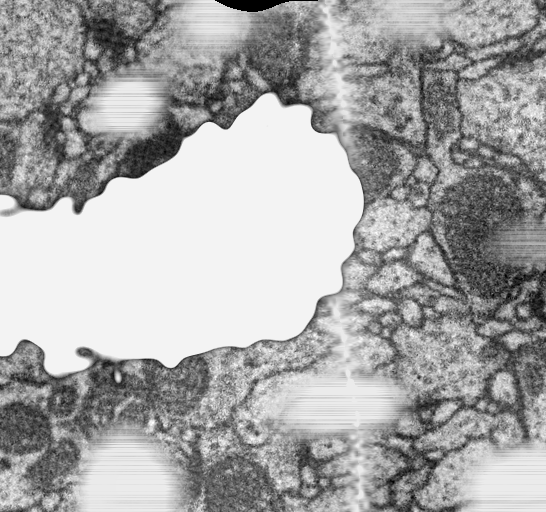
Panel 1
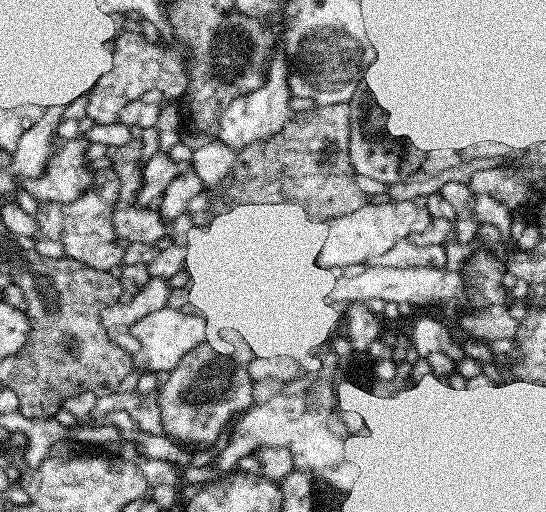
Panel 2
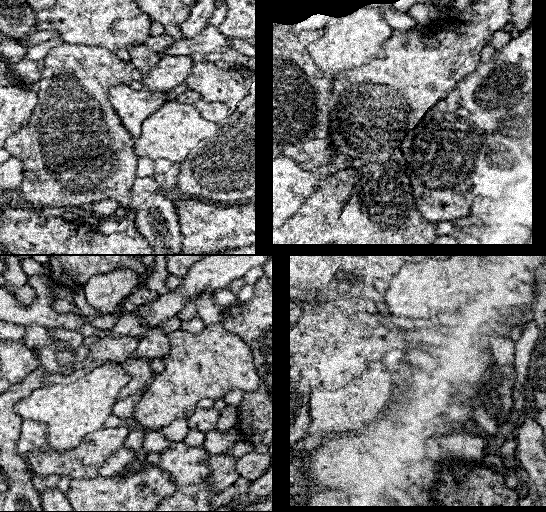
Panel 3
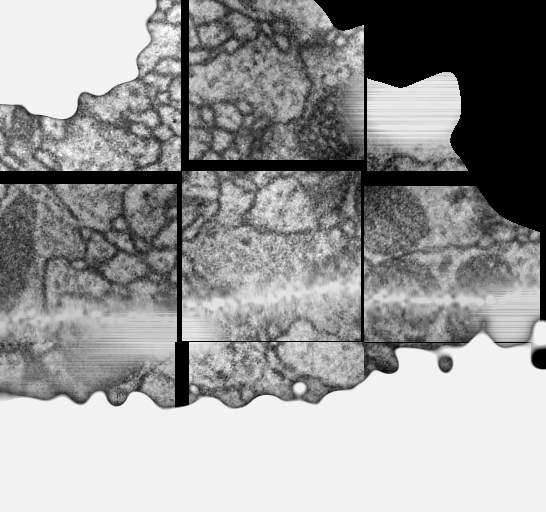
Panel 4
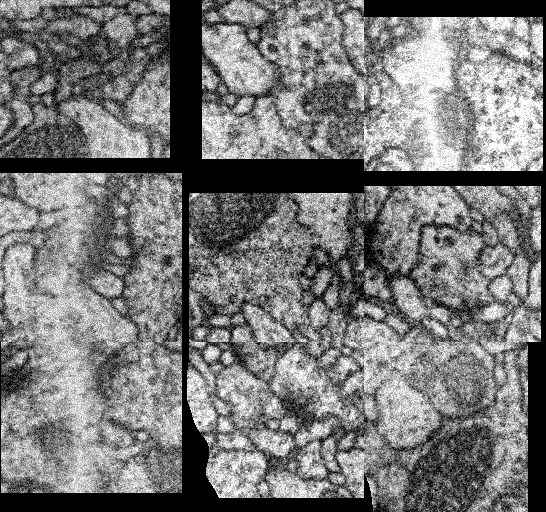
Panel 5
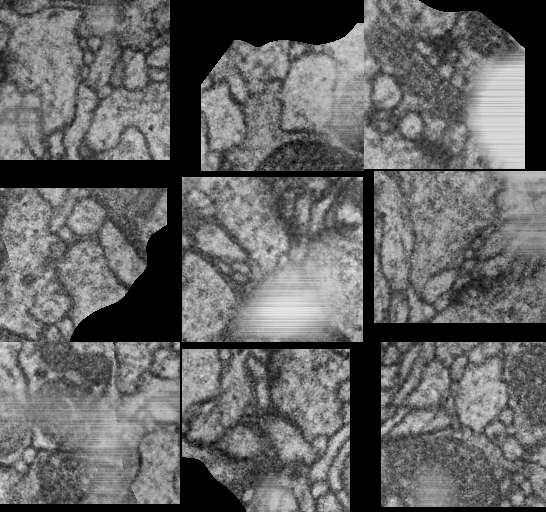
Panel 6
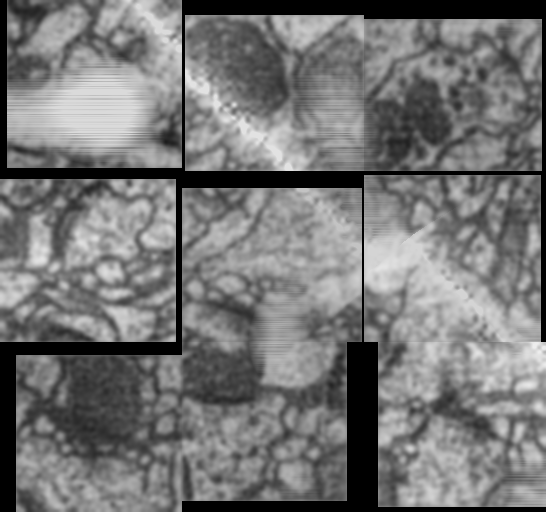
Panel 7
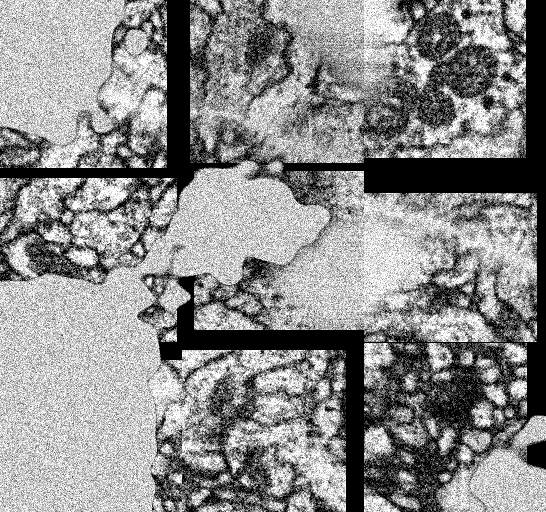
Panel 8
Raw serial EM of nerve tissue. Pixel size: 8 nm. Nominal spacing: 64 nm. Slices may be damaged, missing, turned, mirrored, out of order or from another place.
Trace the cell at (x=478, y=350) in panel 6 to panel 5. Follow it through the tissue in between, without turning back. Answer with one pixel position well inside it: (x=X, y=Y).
(x=395, y=157)

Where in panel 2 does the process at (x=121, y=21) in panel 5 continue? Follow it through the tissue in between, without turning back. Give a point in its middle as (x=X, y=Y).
(x=404, y=256)

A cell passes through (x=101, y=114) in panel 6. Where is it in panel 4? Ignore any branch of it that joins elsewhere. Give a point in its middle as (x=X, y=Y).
(x=146, y=202)

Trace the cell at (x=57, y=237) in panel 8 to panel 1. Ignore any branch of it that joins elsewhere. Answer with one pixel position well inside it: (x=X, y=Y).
(x=503, y=389)

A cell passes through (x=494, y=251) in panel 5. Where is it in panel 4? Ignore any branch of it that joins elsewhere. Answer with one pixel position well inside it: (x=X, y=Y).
(x=100, y=250)

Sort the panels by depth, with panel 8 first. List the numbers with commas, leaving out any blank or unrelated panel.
8, 2, 4, 3, 1, 6, 7, 5

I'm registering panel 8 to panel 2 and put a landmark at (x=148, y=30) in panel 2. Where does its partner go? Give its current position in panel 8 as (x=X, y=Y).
(x=156, y=24)

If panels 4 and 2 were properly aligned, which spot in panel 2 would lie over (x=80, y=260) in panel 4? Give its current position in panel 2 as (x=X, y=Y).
(x=122, y=292)

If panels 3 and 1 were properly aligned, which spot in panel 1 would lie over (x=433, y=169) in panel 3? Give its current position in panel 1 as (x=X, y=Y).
(x=126, y=394)

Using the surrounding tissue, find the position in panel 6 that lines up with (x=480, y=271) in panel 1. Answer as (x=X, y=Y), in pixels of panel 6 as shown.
(x=400, y=455)

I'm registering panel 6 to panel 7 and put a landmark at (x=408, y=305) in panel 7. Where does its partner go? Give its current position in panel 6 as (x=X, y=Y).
(x=205, y=189)

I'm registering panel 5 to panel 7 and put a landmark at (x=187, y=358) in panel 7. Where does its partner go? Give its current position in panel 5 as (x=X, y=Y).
(x=417, y=159)

